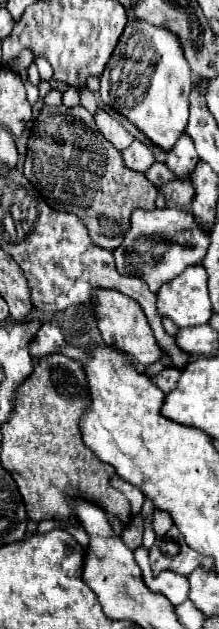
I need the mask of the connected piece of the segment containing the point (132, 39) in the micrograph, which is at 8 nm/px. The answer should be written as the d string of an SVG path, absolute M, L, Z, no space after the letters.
M131 16L101 74L99 94L105 104L135 122L157 146L171 150L187 126L191 86L191 70L181 40L171 30Z

